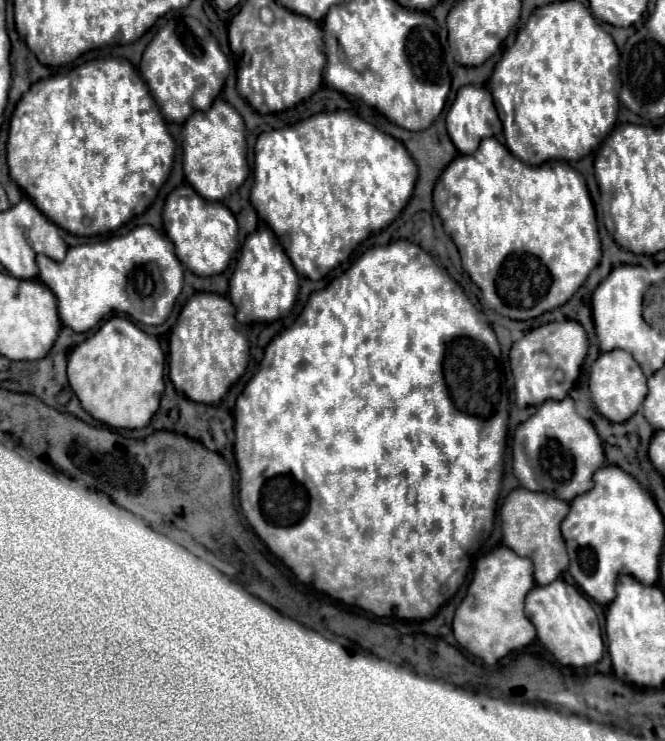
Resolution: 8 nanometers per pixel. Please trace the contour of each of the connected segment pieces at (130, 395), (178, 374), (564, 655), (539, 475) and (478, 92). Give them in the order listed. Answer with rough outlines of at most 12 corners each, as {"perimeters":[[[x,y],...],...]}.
{"perimeters":[[[112,316],[80,342],[68,380],[94,420],[144,428],[164,352]],[[194,294],[170,336],[170,380],[220,404],[248,340],[220,294]],[[564,580],[534,586],[526,614],[560,664],[600,662],[598,616]],[[572,398],[516,428],[514,476],[570,502],[594,486],[602,440]],[[458,90],[446,116],[448,134],[462,154],[482,138],[502,136],[492,94]]]}

